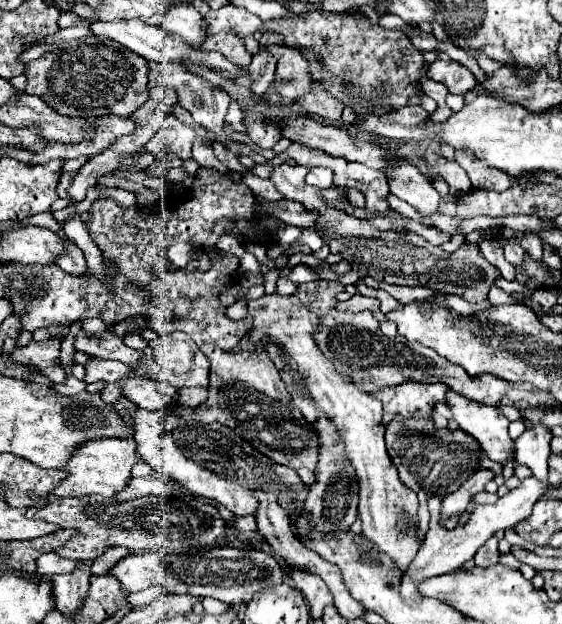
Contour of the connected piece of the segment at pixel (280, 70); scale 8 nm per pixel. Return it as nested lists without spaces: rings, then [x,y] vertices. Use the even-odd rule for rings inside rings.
[[[269,45],[267,47],[277,57],[277,83],[289,81],[285,87],[285,97],[297,97],[303,95],[303,89],[313,85],[313,77],[309,73],[309,61],[299,49],[287,47],[287,45]]]

